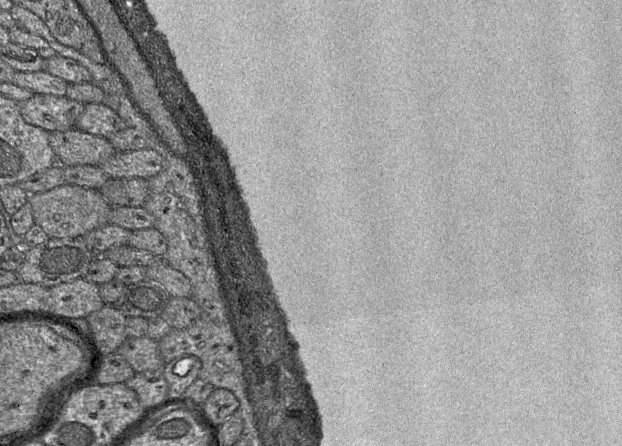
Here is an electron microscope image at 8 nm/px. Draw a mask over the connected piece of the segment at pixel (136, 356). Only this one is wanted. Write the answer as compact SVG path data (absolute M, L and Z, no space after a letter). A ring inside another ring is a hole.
M127 337L117 351L135 373L160 371L165 362L158 341L144 337Z

